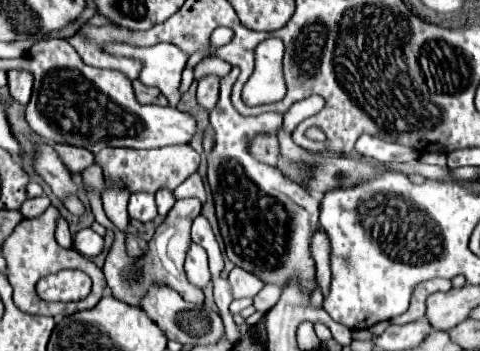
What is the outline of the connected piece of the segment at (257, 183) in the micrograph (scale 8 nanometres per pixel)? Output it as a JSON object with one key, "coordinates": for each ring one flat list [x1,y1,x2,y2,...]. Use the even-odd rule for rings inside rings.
{"coordinates":[[231,68,231,72,221,80,219,102,209,114,215,130,215,148,207,156,207,178,215,198,225,252,231,262,257,274,267,284,285,286,293,274,299,274,307,292,313,292,315,264,309,254,309,240,319,224,317,200,303,192,299,184,285,178,277,168,255,162,247,154,247,146,257,134,275,132,283,124,283,114,265,112,261,116,241,116,231,104,231,88,237,76,239,68],[263,222,269,222,267,232,263,232]]}

